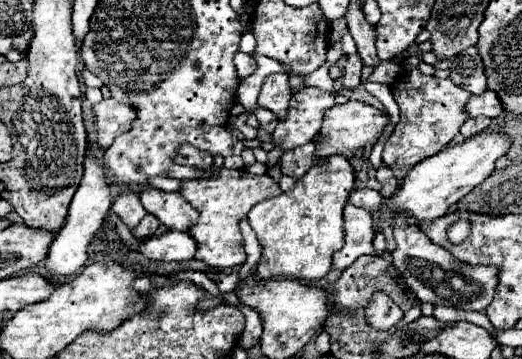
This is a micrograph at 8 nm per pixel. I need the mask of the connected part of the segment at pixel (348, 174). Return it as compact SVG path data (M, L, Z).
M338 154L338 156L328 156L324 164L314 164L300 180L296 180L296 186L290 192L282 192L280 196L258 202L248 212L248 222L262 246L262 258L258 262L256 278L268 280L276 276L290 276L290 278L312 282L326 276L332 266L332 254L344 246L342 210L346 206L352 188L354 188L354 168L350 166L346 156Z

